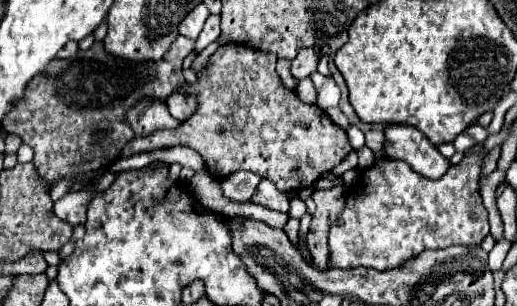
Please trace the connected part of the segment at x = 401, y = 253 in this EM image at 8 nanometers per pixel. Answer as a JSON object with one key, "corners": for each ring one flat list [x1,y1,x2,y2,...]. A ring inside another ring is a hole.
{"corners":[[475,152,463,158,457,166,451,166,443,178,429,180,411,170,403,160,381,158,371,168,363,170,357,182,347,190,345,208,339,214,339,220,331,226,329,232,329,266,327,268,375,268,391,270,403,266,413,256,423,250,447,248,453,244,481,244,485,234,489,234,487,210,479,194,479,174,481,174,483,154]]}

